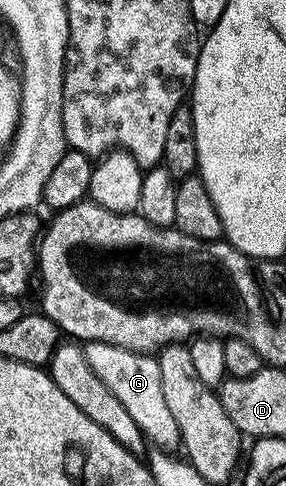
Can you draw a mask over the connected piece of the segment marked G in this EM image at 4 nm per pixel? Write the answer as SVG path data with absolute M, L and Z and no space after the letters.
M92 342L86 347L87 359L101 376L101 380L125 404L125 412L133 416L133 420L138 424L144 435L152 443L159 446L180 445L179 429L177 420L173 420L173 415L169 412L169 404L165 404L165 388L161 388L161 368L158 357L151 354L137 354L134 350L126 350L121 346L110 346L104 342Z

